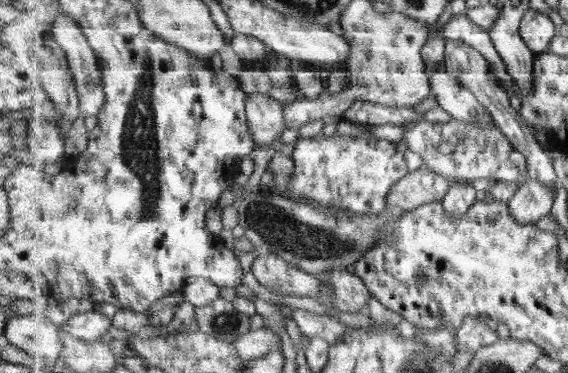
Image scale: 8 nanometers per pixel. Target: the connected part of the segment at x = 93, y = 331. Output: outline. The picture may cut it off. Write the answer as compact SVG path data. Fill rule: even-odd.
M94 307L94 309L76 313L68 319L66 324L62 326L59 324L59 326L62 331L68 331L77 338L95 341L109 333L112 318L106 317Z

